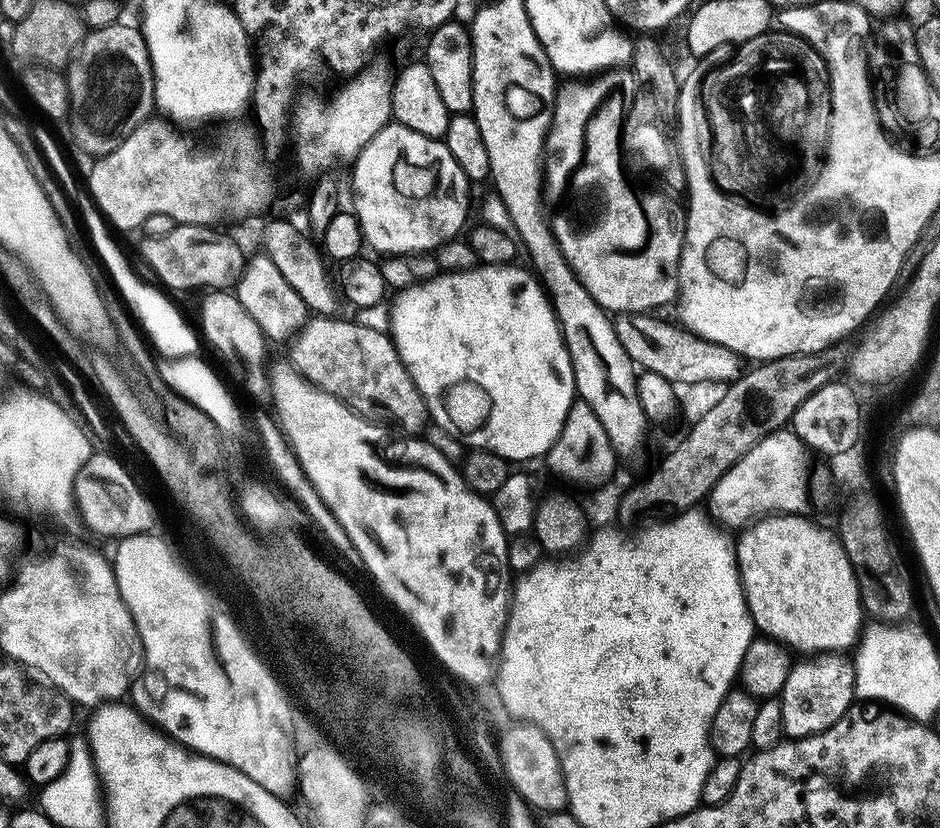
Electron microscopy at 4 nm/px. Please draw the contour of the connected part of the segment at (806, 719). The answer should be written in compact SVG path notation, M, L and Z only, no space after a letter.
M820 654L815 658L808 658L805 664L793 663L788 670L788 677L778 697L782 710L782 722L784 723L784 736L788 738L801 738L813 736L822 730L826 730L838 718L842 718L853 707L856 696L856 670L851 659L843 660L840 654Z

